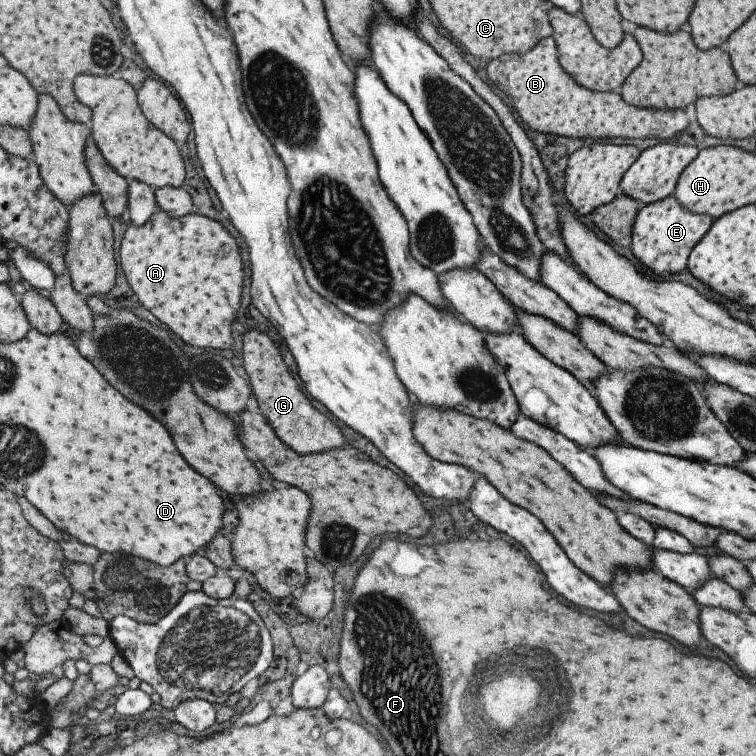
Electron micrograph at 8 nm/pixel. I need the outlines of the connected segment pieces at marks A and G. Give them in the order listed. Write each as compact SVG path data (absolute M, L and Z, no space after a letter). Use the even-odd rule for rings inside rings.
M158 208L145 224L130 224L127 227L120 242L119 262L133 294L143 308L161 322L161 326L169 328L185 344L213 350L230 348L231 325L239 308L243 268L237 242L225 232L219 222L193 213L172 219Z
M247 330L242 334L241 344L242 366L247 374L248 385L258 402L260 414L270 424L275 436L300 455L325 452L341 446L343 436L339 428L327 416L313 408L289 374L273 342L259 330Z

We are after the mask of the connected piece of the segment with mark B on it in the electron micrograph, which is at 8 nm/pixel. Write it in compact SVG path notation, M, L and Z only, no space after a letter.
M552 37L541 39L531 50L518 55L517 53L505 53L485 64L485 72L507 98L513 110L519 114L519 118L535 132L567 136L570 139L601 140L601 138L659 138L670 140L682 130L685 130L687 116L681 109L653 110L651 108L639 108L628 105L617 92L595 92L578 85L561 67L557 60L556 46Z

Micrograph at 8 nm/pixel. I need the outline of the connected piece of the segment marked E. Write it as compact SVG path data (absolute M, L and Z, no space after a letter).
M671 194L663 200L642 205L635 215L628 248L633 256L647 266L659 278L677 274L686 267L686 260L692 248L709 230L713 220L707 215L687 212Z

